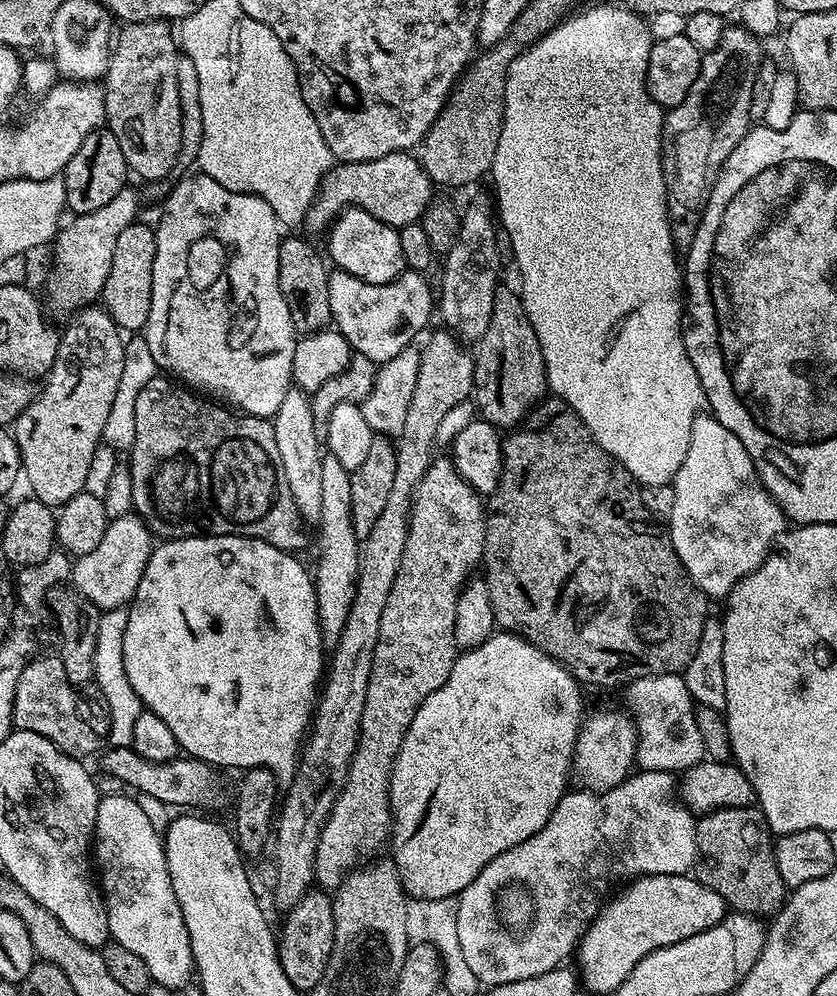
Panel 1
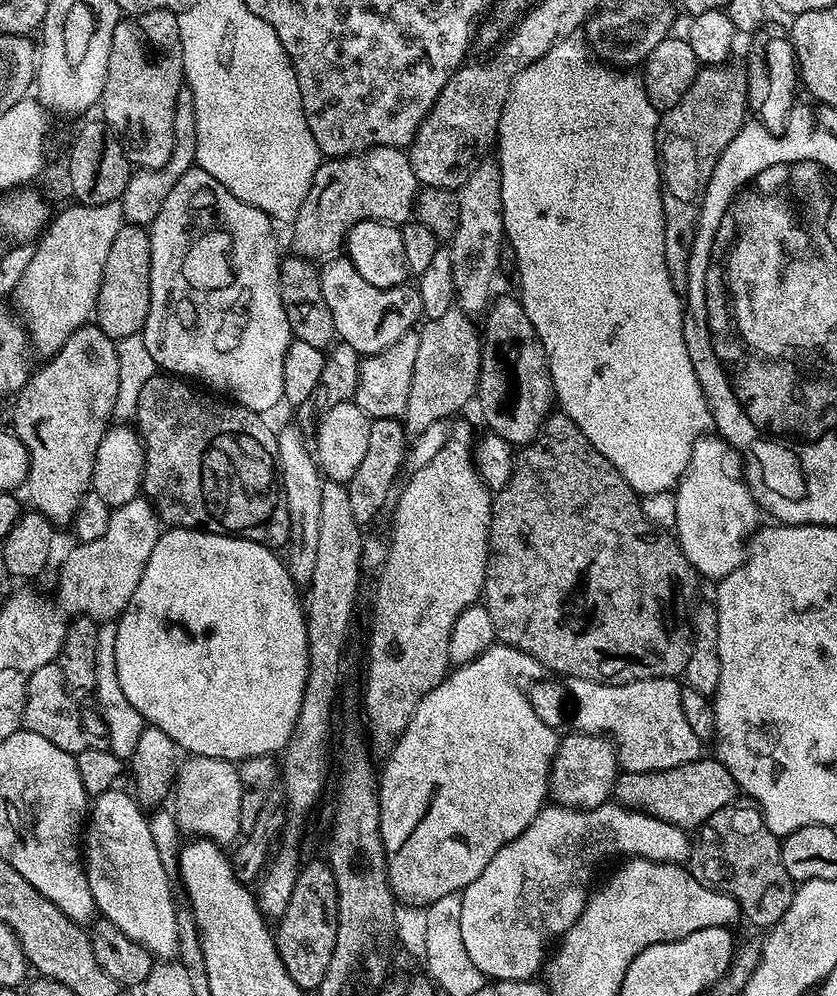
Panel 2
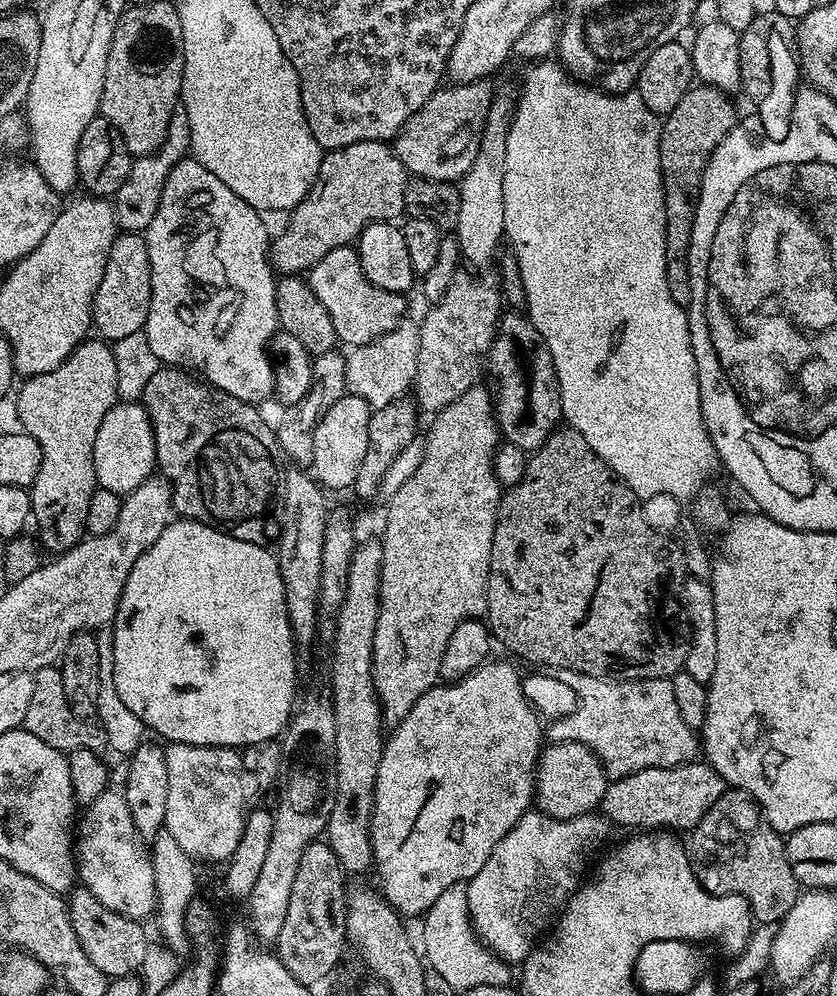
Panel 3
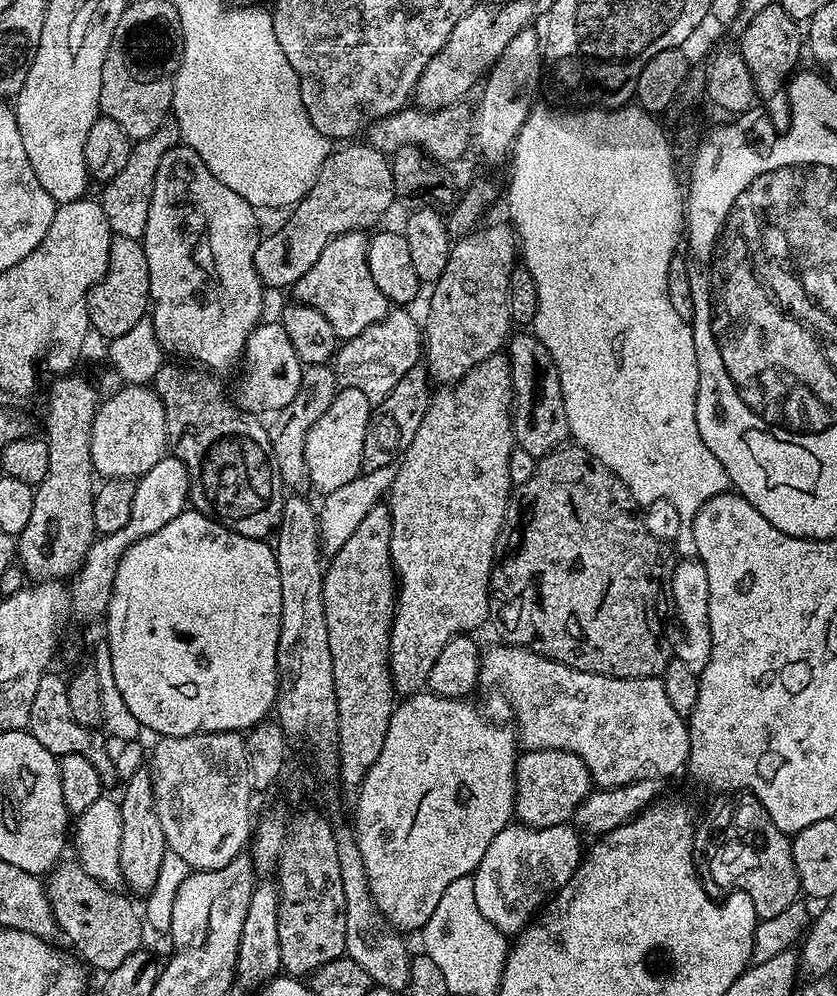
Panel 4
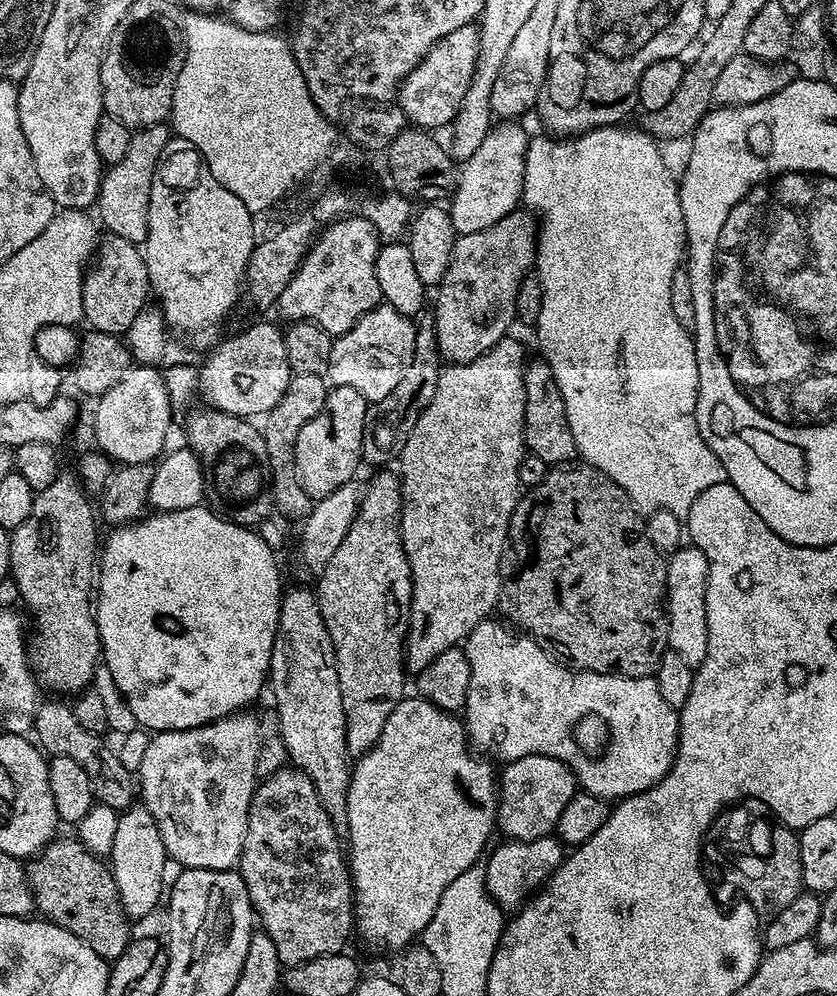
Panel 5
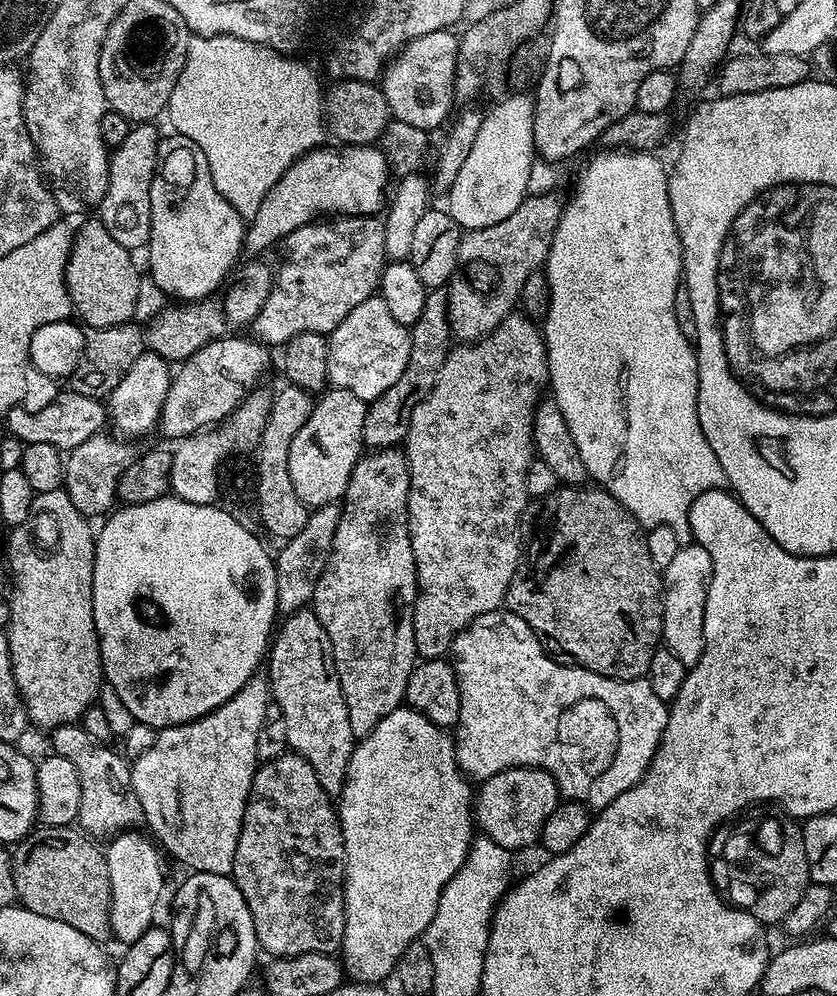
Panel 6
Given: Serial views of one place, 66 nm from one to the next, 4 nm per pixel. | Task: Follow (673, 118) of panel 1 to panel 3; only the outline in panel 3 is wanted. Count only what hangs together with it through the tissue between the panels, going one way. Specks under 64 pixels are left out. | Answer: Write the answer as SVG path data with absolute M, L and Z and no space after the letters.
M692 86L660 125L660 173L664 187L666 210L666 282L674 302L692 303L688 247L692 241L696 203L708 160L714 154L718 142L730 134L736 125L738 113L732 105L729 93L707 86Z

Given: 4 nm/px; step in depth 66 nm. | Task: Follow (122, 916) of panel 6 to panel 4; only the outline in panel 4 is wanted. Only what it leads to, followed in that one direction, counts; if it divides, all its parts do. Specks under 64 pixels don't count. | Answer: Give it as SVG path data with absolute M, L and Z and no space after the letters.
M141 767L132 777L123 781L124 793L118 796L120 813L122 814L122 854L120 855L120 869L124 875L123 883L129 884L136 892L147 894L154 890L154 882L158 882L158 866L162 866L162 858L168 853L166 834L162 834L162 822L156 813L156 799L152 774L147 767Z

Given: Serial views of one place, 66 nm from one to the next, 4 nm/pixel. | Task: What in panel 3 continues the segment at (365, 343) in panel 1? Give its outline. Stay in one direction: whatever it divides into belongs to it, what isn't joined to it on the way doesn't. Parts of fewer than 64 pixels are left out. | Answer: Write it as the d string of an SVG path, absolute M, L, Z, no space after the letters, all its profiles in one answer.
M347 246L332 249L321 261L318 261L311 271L307 273L306 279L310 290L318 294L318 302L326 306L330 314L330 322L334 322L336 339L341 345L355 346L374 342L382 334L394 330L400 321L405 319L408 304L399 292L382 290L371 284L362 270L362 262L355 247Z

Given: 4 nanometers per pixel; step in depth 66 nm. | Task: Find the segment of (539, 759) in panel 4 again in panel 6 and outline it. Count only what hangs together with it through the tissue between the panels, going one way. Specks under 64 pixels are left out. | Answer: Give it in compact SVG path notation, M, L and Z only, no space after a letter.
M511 768L483 781L474 792L474 824L483 835L509 850L535 845L546 818L562 803L554 778L542 768Z

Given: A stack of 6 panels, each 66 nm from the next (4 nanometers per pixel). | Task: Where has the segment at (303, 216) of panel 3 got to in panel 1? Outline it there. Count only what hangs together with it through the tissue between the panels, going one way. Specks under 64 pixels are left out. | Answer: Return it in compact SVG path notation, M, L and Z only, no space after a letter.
M409 151L383 155L362 163L337 163L324 175L303 227L315 236L325 233L347 207L363 208L392 228L417 223L434 198L434 185L423 164Z

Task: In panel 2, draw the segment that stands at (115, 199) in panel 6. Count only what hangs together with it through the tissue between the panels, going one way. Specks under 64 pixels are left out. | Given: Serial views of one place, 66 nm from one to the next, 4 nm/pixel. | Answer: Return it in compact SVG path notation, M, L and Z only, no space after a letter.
M187 86L181 88L178 102L174 110L173 154L166 164L157 169L139 169L133 171L130 182L126 182L126 190L119 201L122 206L124 220L129 224L150 226L154 218L158 218L158 210L162 210L162 202L166 202L166 194L174 190L174 182L182 178L196 164L196 119L194 118L194 98Z

